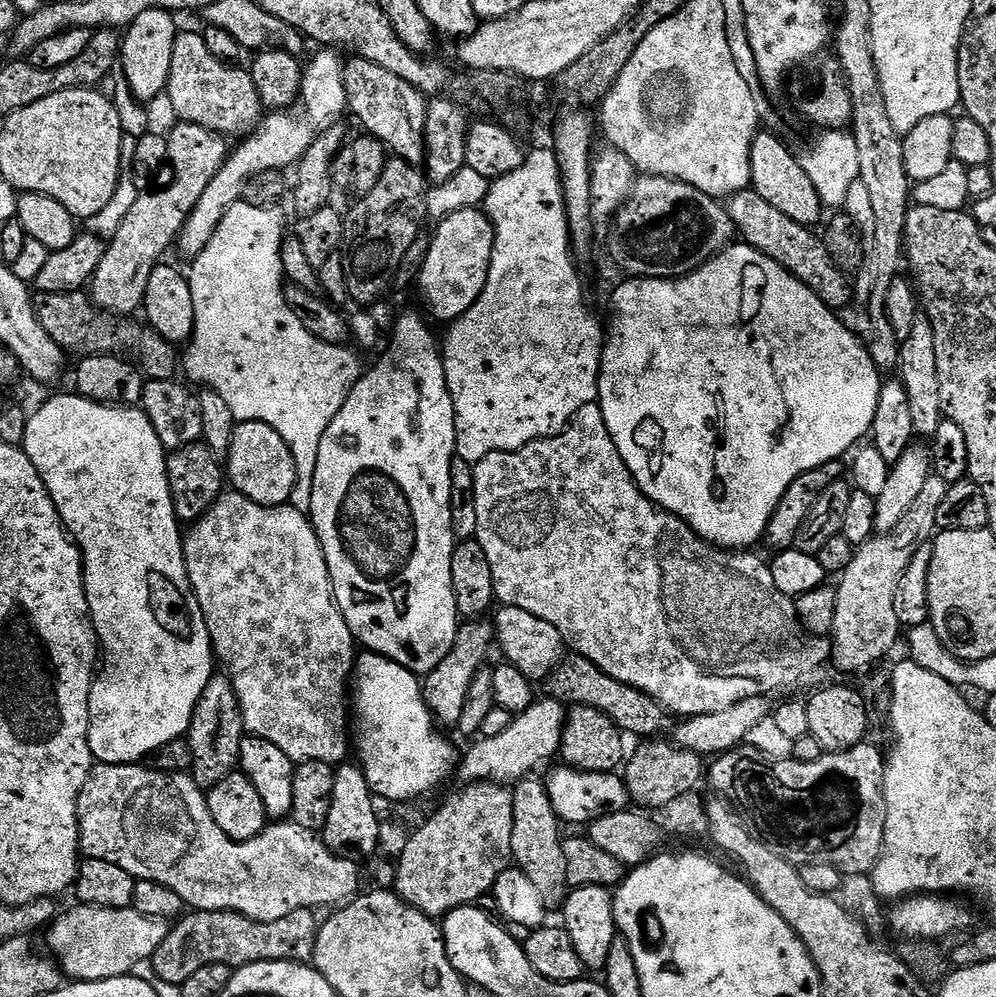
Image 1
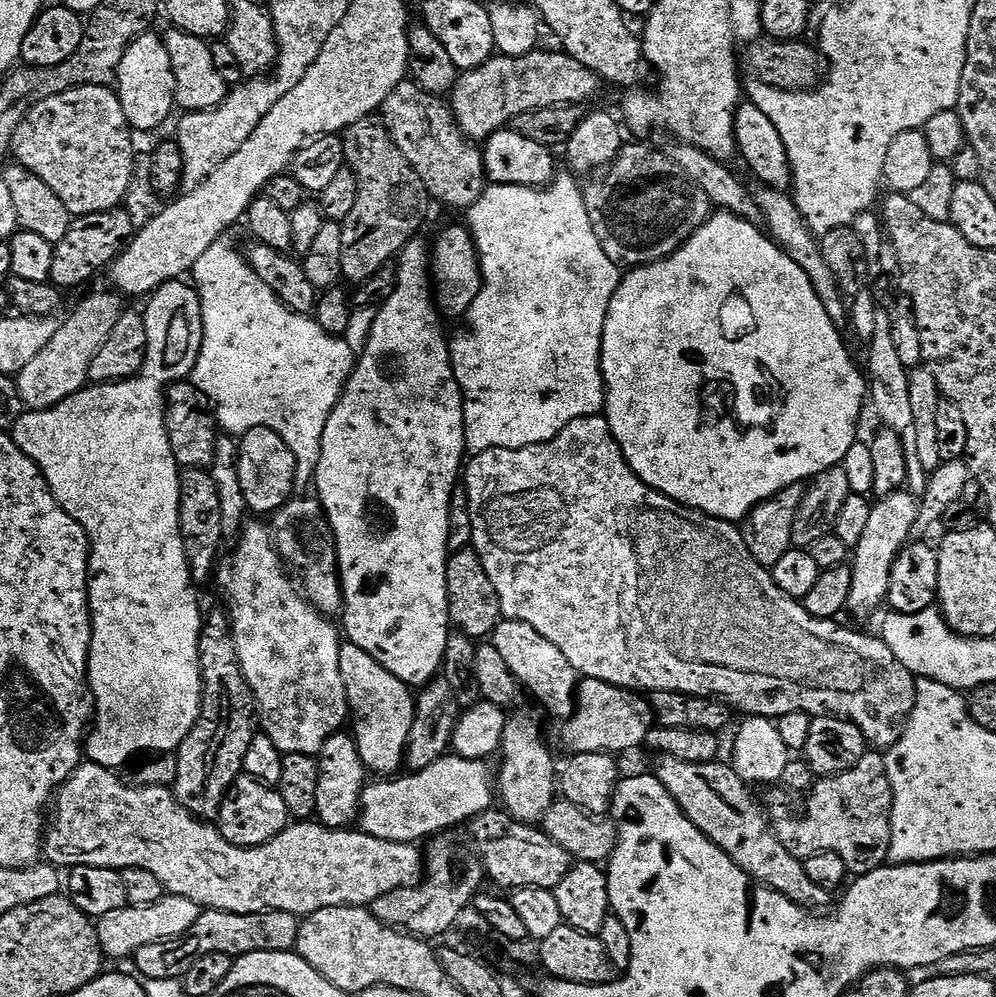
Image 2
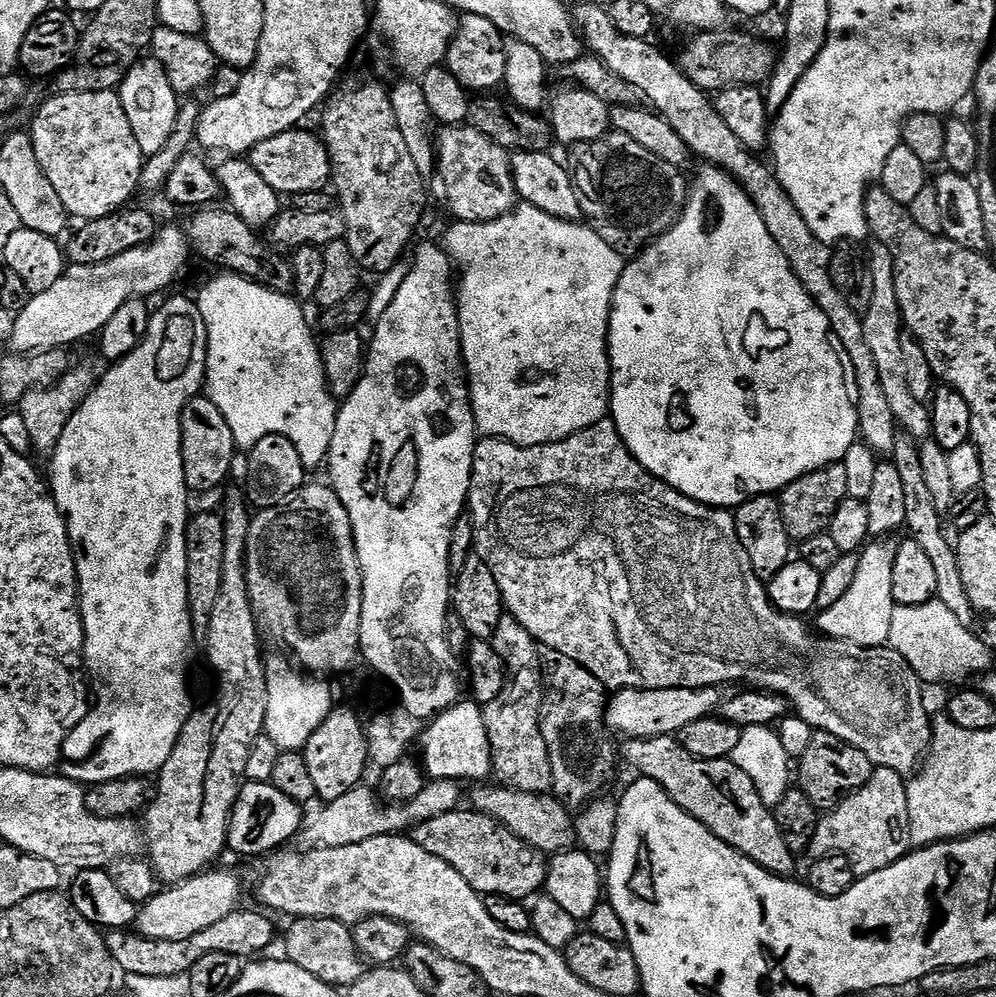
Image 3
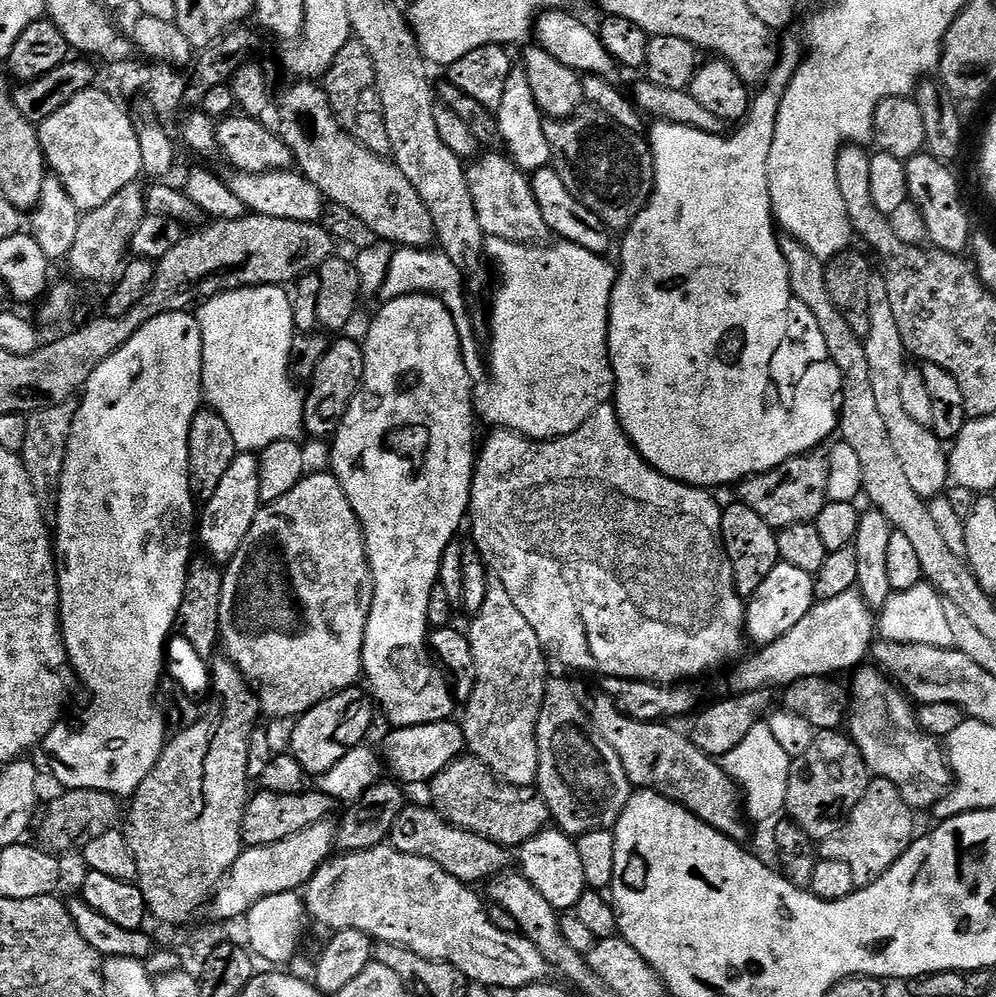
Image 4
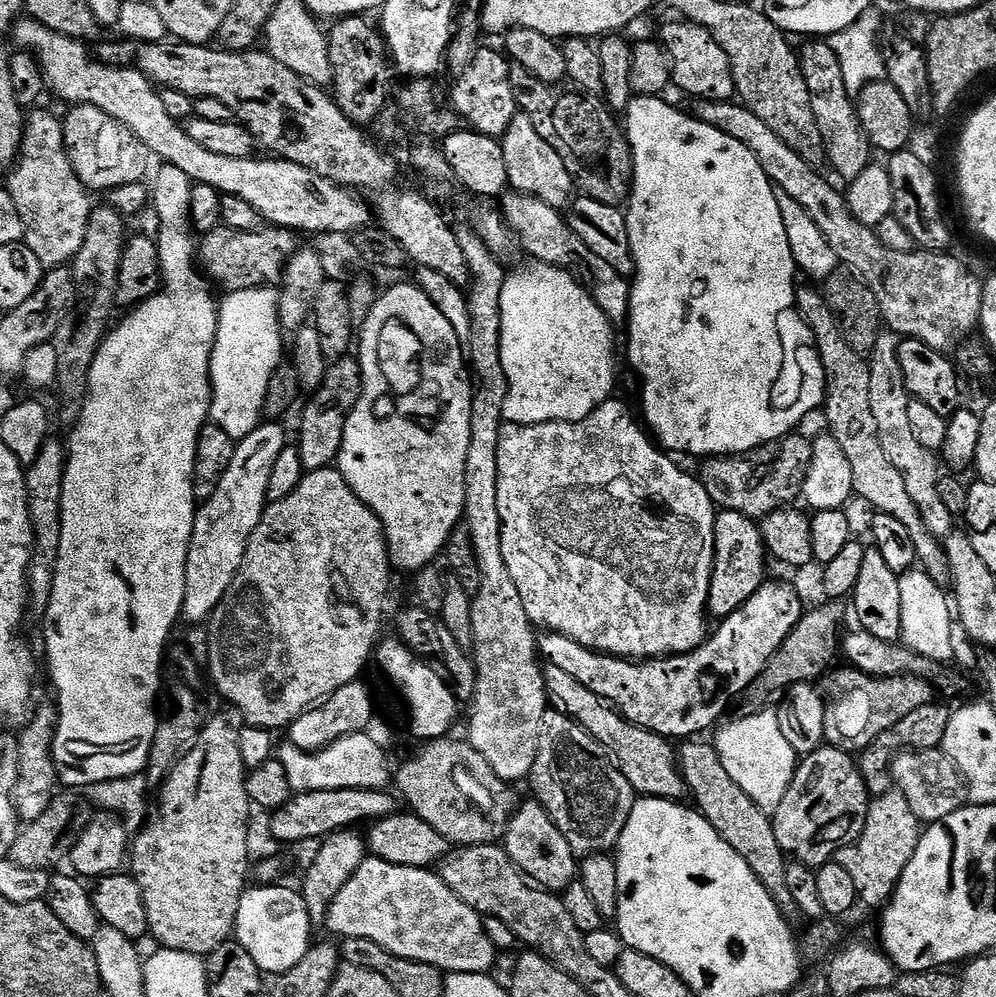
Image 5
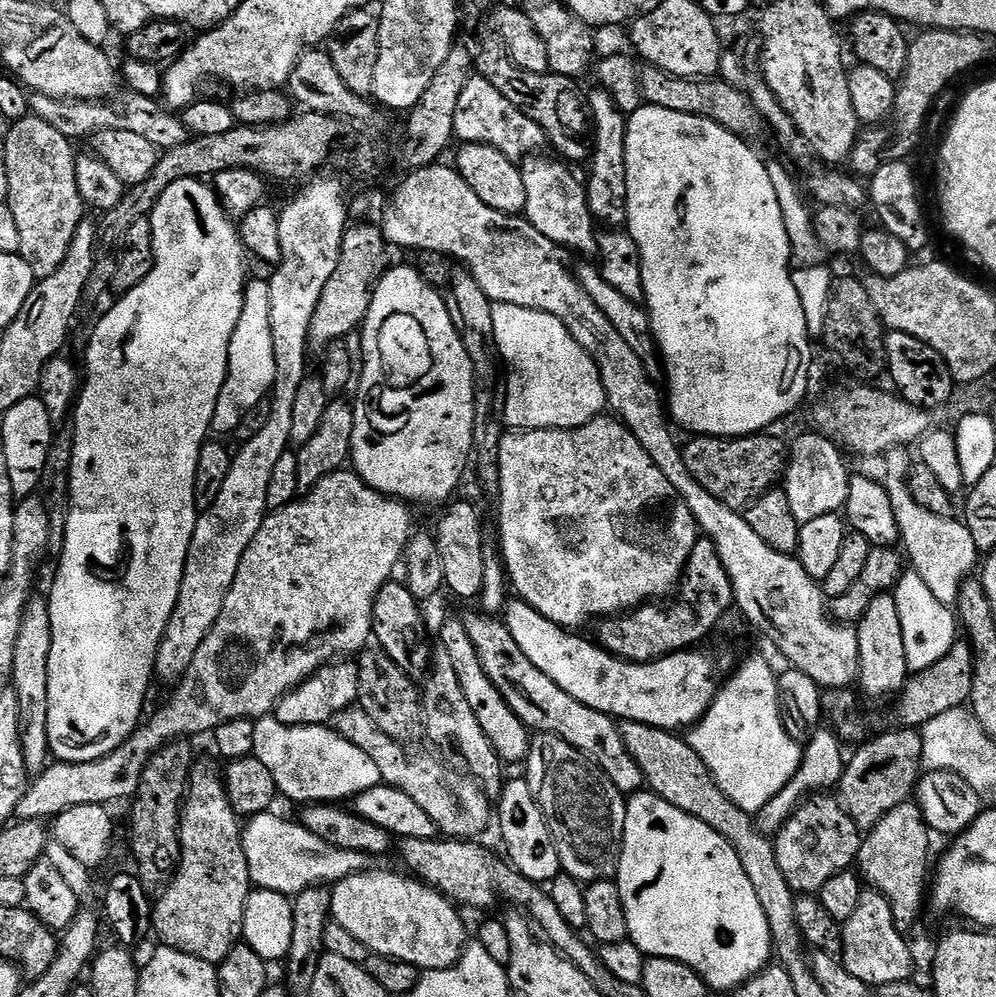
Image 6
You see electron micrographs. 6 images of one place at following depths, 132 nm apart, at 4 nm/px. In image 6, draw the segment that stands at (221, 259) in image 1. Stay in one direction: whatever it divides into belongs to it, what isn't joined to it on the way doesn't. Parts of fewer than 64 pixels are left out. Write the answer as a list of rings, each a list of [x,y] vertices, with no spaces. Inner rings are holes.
[[[262,278],[253,284],[251,281],[244,289],[242,318],[238,318],[238,326],[234,326],[234,334],[230,338],[228,373],[222,394],[218,394],[211,431],[235,433],[243,415],[265,400],[275,383],[274,338],[270,338],[270,286],[268,280]]]

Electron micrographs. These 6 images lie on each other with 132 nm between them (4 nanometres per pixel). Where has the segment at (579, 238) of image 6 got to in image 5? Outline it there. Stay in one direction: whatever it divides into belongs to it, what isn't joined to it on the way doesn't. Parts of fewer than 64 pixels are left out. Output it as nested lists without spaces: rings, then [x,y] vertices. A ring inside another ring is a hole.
[[[517,114],[512,119],[500,145],[502,158],[506,160],[508,182],[515,191],[533,196],[557,210],[563,209],[573,199],[574,185],[566,166],[562,166],[562,158],[558,158],[554,146],[550,146],[550,142],[546,142],[542,134],[534,130],[534,122],[530,122],[528,116]]]

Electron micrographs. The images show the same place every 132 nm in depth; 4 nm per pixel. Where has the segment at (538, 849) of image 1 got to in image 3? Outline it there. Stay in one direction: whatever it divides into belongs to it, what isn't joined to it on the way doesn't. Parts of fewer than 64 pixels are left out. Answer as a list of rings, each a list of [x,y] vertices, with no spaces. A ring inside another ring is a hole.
[[[511,618],[498,622],[498,630],[494,630],[490,643],[502,669],[499,692],[494,699],[483,705],[495,779],[503,787],[513,788],[516,792],[551,793],[550,754],[546,750],[546,738],[542,738],[540,729],[544,682],[540,675],[537,645],[529,632]]]

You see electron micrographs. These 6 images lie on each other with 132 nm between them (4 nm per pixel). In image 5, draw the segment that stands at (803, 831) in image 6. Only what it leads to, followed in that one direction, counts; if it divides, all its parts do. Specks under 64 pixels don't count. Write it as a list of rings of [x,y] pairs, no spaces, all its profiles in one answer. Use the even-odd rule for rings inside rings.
[[[822,746],[807,753],[797,763],[796,772],[786,790],[786,798],[782,798],[782,806],[778,806],[778,810],[772,816],[774,838],[778,838],[778,846],[782,846],[785,857],[791,858],[795,863],[805,864],[807,868],[818,869],[829,863],[837,852],[841,852],[850,844],[855,844],[866,826],[869,803],[868,786],[864,783],[853,753],[844,752],[841,748]]]

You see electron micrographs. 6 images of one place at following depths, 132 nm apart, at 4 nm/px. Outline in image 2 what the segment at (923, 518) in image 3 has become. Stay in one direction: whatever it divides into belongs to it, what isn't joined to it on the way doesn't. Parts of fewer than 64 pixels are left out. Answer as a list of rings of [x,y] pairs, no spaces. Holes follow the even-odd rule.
[[[884,310],[877,311],[874,338],[867,341],[866,348],[868,348],[866,376],[870,381],[870,404],[876,407],[876,412],[880,415],[879,423],[885,428],[893,428],[902,438],[908,471],[907,491],[917,498],[923,497],[925,490],[928,489],[930,474],[918,458],[918,434],[914,430],[914,414],[910,407],[910,390],[908,389],[910,370],[902,366],[902,358],[898,358],[898,346],[894,346],[894,334],[892,333],[892,318],[887,311],[885,313]]]

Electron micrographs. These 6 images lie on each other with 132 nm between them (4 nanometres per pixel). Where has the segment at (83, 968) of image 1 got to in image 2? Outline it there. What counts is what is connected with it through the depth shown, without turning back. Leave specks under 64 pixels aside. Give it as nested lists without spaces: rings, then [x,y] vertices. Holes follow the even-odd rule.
[[[165,894],[158,902],[154,902],[154,906],[146,906],[145,908],[133,908],[131,906],[116,910],[114,914],[106,914],[99,917],[96,924],[98,938],[101,940],[101,950],[105,957],[116,960],[124,960],[135,957],[138,950],[142,950],[142,946],[150,946],[154,942],[162,942],[163,940],[177,940],[180,936],[184,936],[196,922],[201,914],[201,907],[194,902],[190,902],[190,898],[182,898]]]

